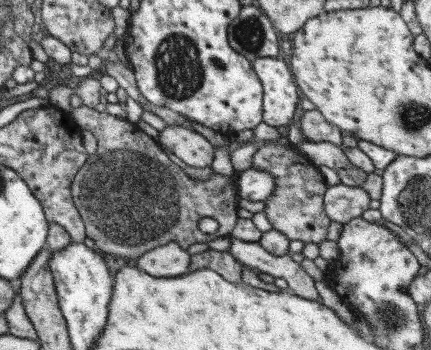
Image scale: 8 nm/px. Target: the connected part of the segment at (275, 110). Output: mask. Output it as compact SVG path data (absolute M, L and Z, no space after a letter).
M256 58L251 68L263 89L261 121L270 127L286 126L298 100L296 84L287 63L281 58Z

